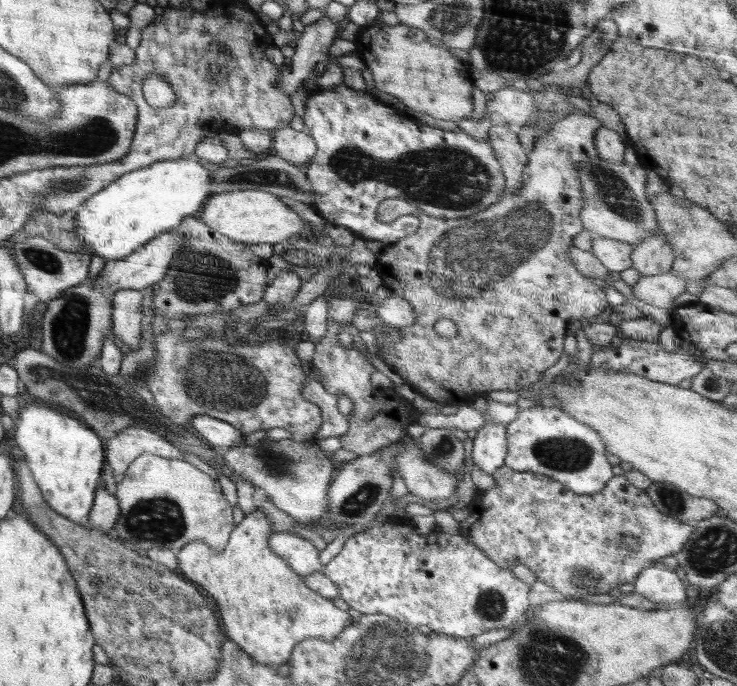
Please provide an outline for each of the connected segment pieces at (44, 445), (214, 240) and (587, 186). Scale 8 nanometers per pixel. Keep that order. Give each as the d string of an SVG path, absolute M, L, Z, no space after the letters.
M28 402L18 412L11 440L27 460L36 484L52 511L84 525L88 522L98 478L106 472L105 440L87 424L43 402Z
M194 216L183 218L175 230L186 240L184 248L172 260L168 274L155 283L152 290L154 339L169 329L166 320L184 321L188 316L198 314L222 316L263 300L271 281L268 259L253 254L249 244L232 241Z
M599 158L597 161L581 162L577 168L583 207L580 218L583 228L595 236L628 242L632 246L642 243L651 234L659 232L659 224L651 201L646 197L646 165L630 167L625 162L612 163Z

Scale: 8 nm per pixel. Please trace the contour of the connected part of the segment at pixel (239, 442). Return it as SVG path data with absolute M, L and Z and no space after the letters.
M196 415L191 418L190 425L201 438L216 448L242 447L245 444L246 434L227 422L206 415Z

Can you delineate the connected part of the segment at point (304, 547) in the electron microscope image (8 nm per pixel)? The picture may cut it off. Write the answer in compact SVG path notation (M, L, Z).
M290 531L270 535L268 548L284 558L296 574L307 575L323 569L318 558L320 551L307 539Z

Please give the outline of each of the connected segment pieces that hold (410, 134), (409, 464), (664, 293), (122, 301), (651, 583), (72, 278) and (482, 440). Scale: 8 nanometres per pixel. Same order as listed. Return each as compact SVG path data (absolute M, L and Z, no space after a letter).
M346 85L310 95L302 116L306 132L314 137L317 151L310 160L307 179L315 194L316 208L334 226L344 226L362 240L384 244L404 238L404 222L382 223L377 219L379 204L388 198L399 198L417 206L428 216L455 219L475 215L498 202L507 188L502 167L492 145L479 141L464 131L453 132L434 128L410 116L398 114L392 106L374 101L367 91L356 91Z
M418 440L406 443L395 456L395 463L409 493L420 498L435 502L446 500L460 485L456 474L447 473L426 460Z
M670 270L662 275L641 277L633 287L630 289L631 298L672 311L674 299L690 290L691 285Z
M120 290L112 300L112 335L131 350L140 348L143 292Z
M659 562L640 572L633 584L634 592L663 607L687 602L684 584L676 570Z
M30 237L17 240L12 246L14 259L18 261L18 269L24 275L29 293L34 293L39 300L45 302L57 299L60 293L83 283L88 277L92 260L92 251L78 251L74 253L62 251L54 244L42 237Z
M488 421L477 430L477 434L473 438L473 464L490 475L505 464L507 455L506 427L507 425Z

